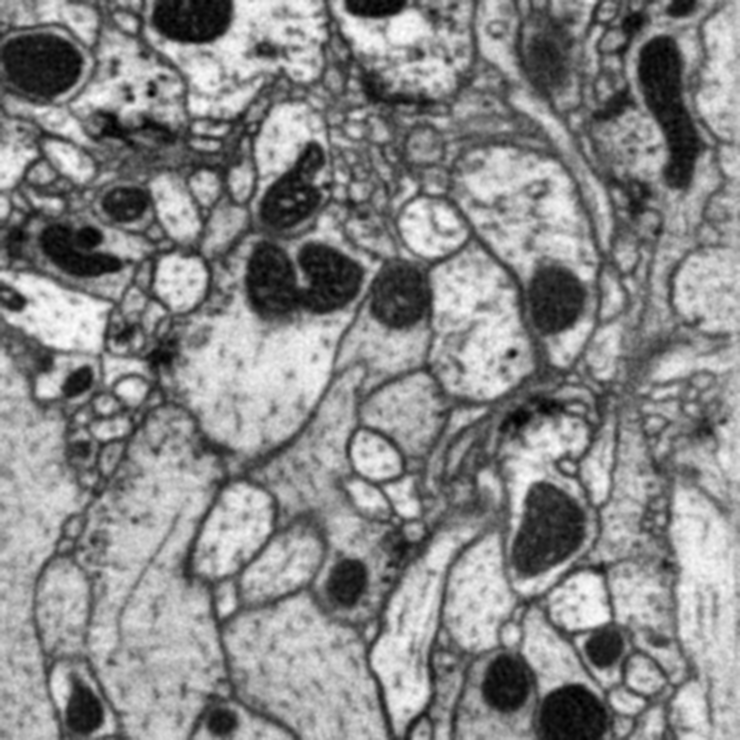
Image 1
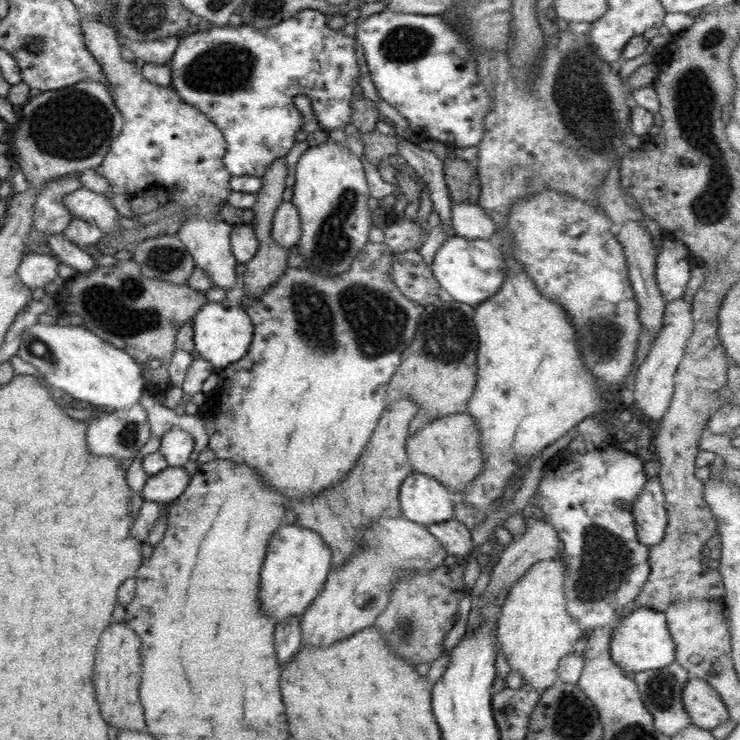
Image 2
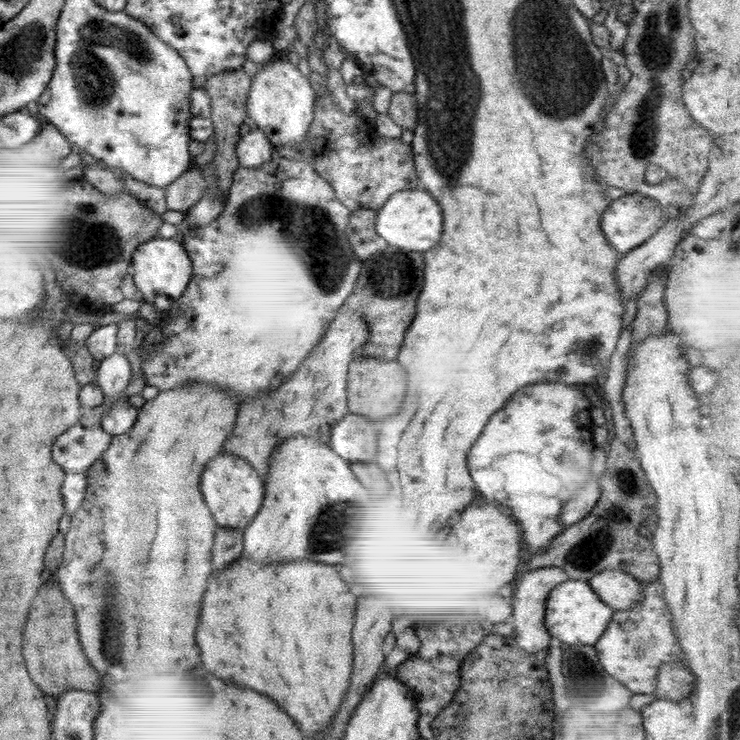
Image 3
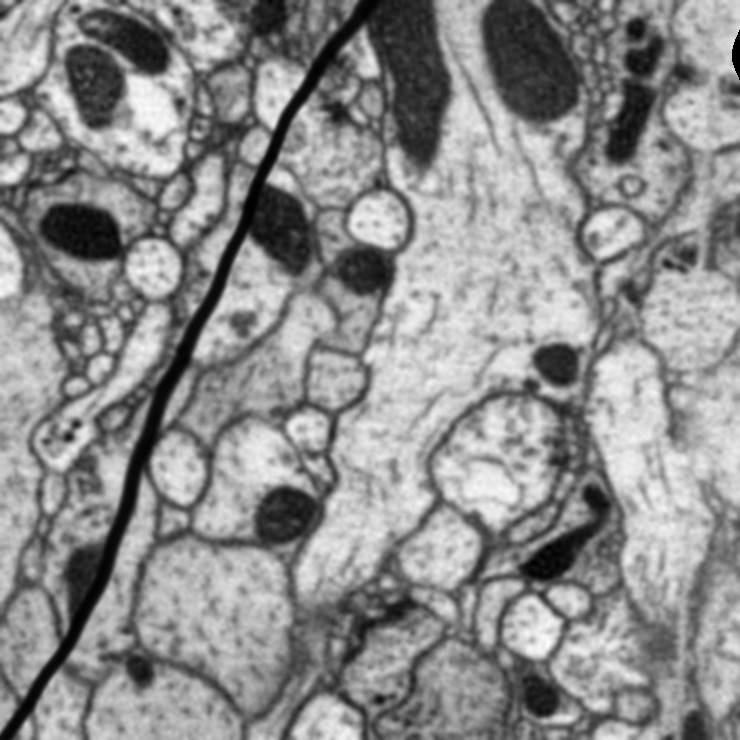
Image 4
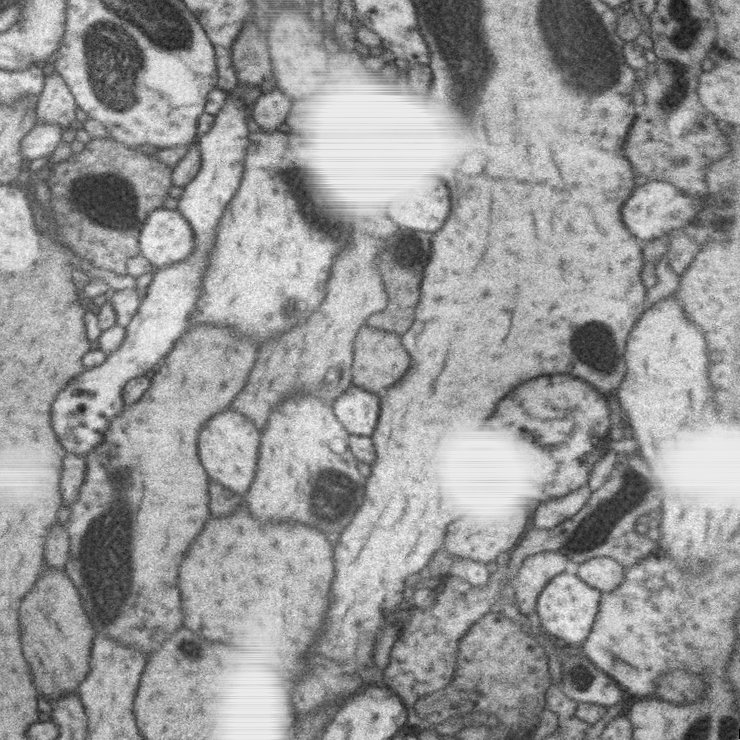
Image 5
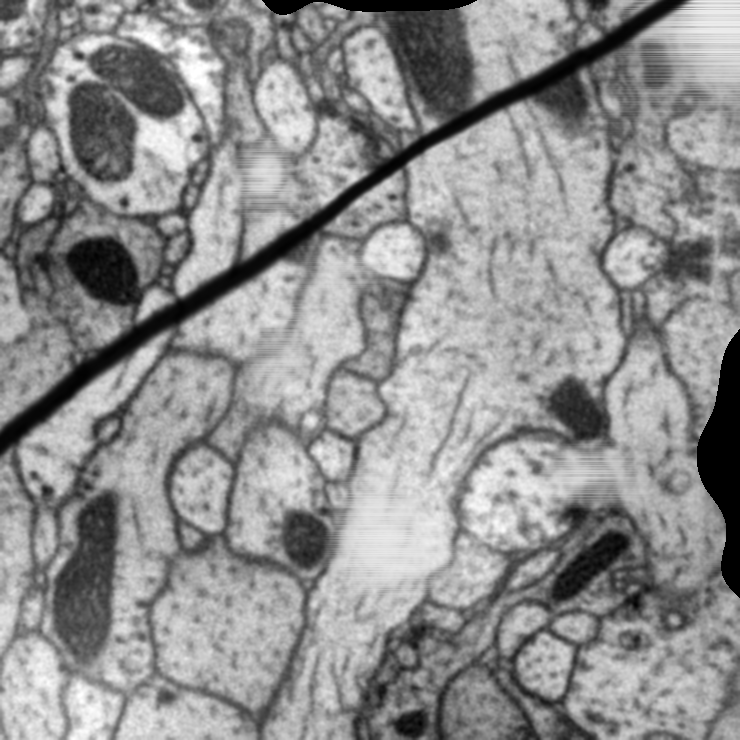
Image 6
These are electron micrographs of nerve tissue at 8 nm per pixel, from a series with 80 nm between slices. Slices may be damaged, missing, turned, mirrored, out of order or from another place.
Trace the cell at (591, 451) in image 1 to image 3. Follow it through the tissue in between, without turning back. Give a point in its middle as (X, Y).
(574, 510)

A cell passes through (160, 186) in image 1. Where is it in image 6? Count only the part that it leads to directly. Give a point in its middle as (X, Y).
(126, 131)

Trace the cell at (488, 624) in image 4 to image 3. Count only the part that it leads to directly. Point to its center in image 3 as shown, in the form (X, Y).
(529, 603)

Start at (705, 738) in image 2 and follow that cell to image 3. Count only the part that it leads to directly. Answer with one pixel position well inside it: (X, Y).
(629, 733)

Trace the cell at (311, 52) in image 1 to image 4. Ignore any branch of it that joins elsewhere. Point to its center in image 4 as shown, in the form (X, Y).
(193, 11)

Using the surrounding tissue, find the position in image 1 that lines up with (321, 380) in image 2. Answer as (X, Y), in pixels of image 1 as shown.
(274, 328)

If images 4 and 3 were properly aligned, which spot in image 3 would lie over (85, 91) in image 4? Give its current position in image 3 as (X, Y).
(84, 98)

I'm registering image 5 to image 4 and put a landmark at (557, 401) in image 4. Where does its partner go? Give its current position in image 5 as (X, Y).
(595, 380)

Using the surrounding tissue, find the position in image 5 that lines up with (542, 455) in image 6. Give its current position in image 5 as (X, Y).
(564, 400)

